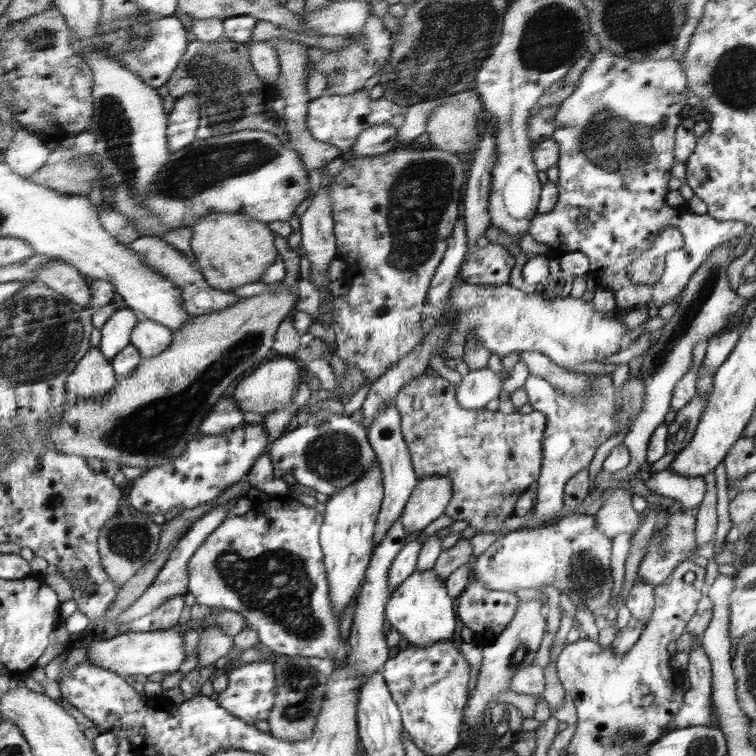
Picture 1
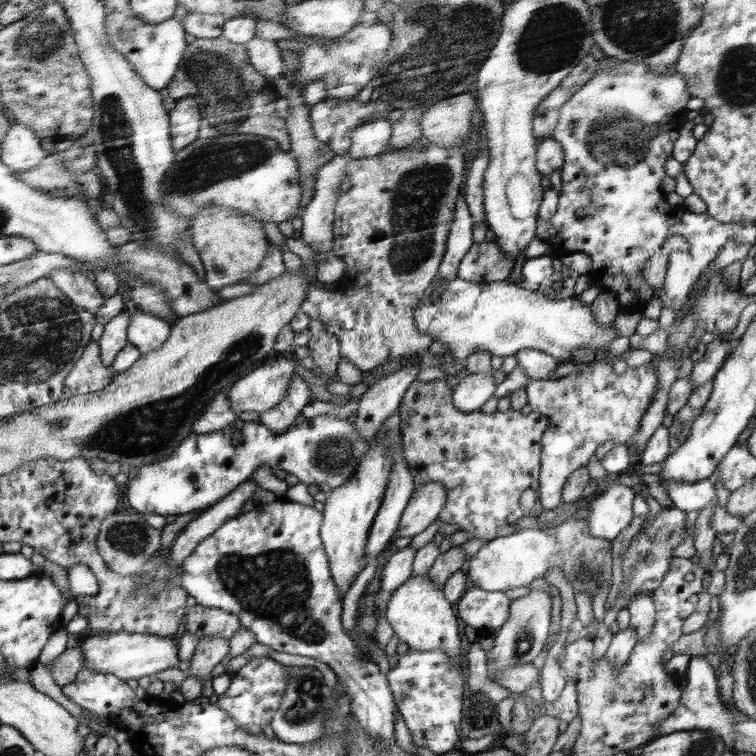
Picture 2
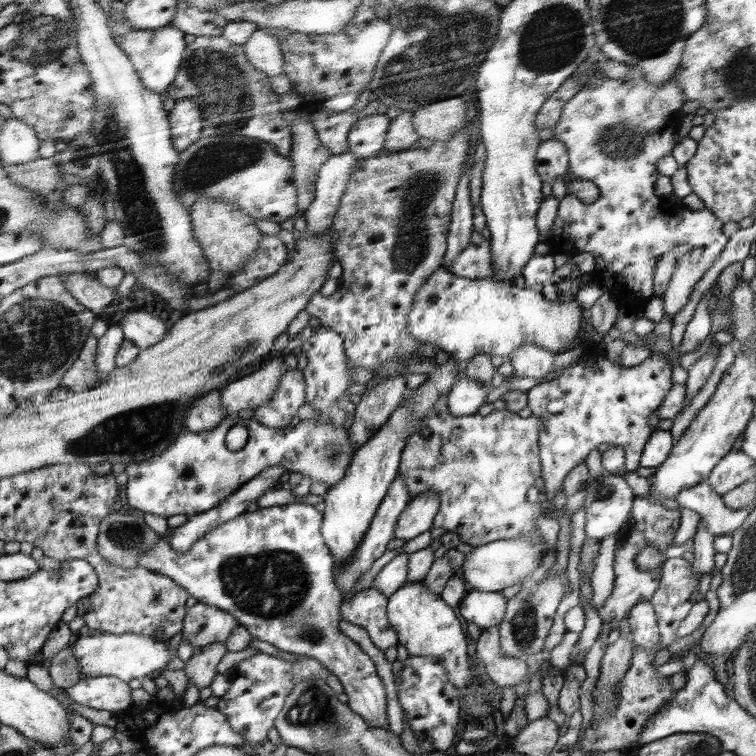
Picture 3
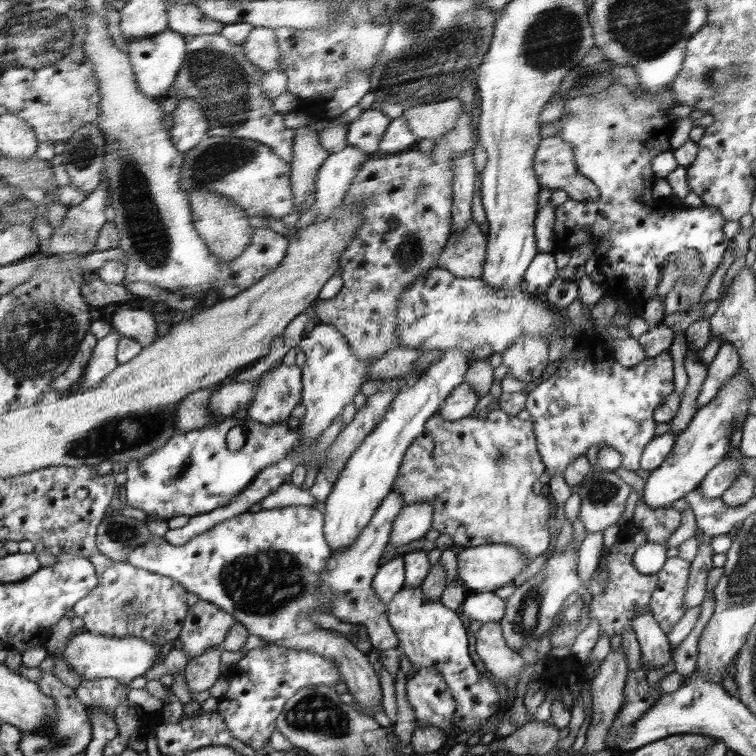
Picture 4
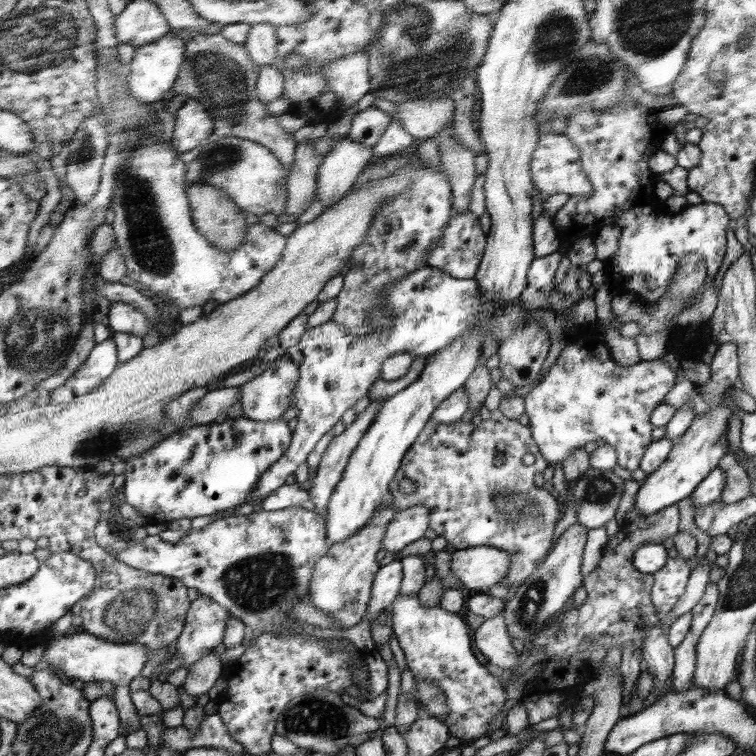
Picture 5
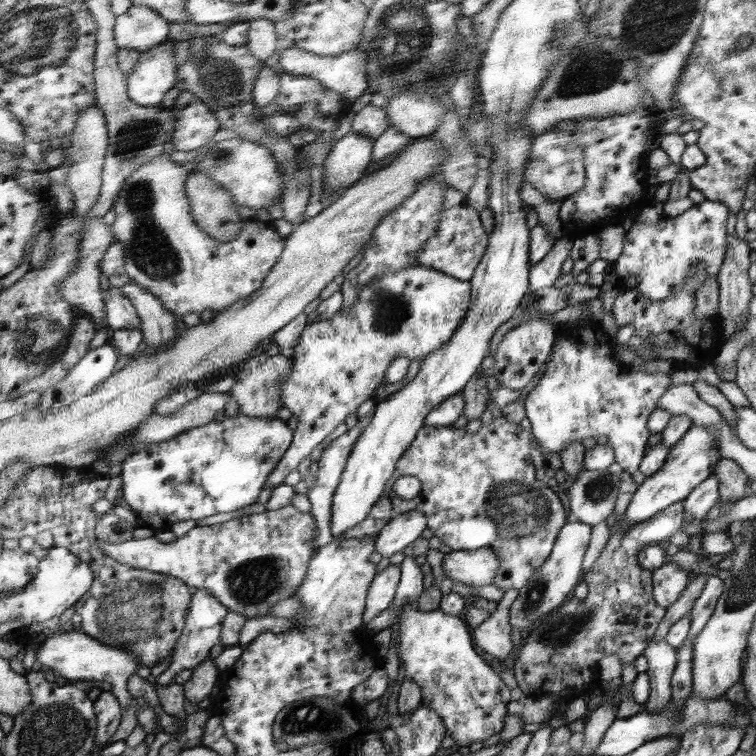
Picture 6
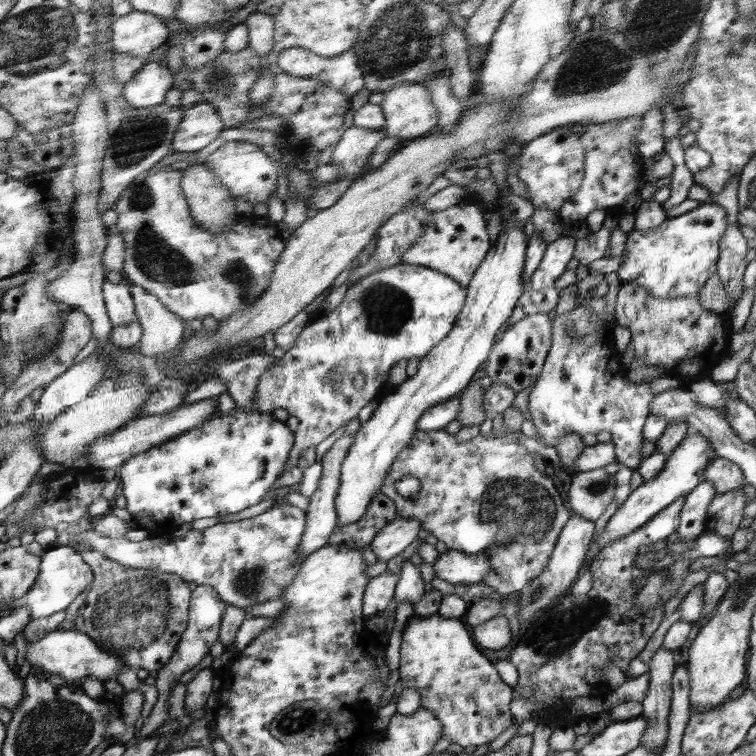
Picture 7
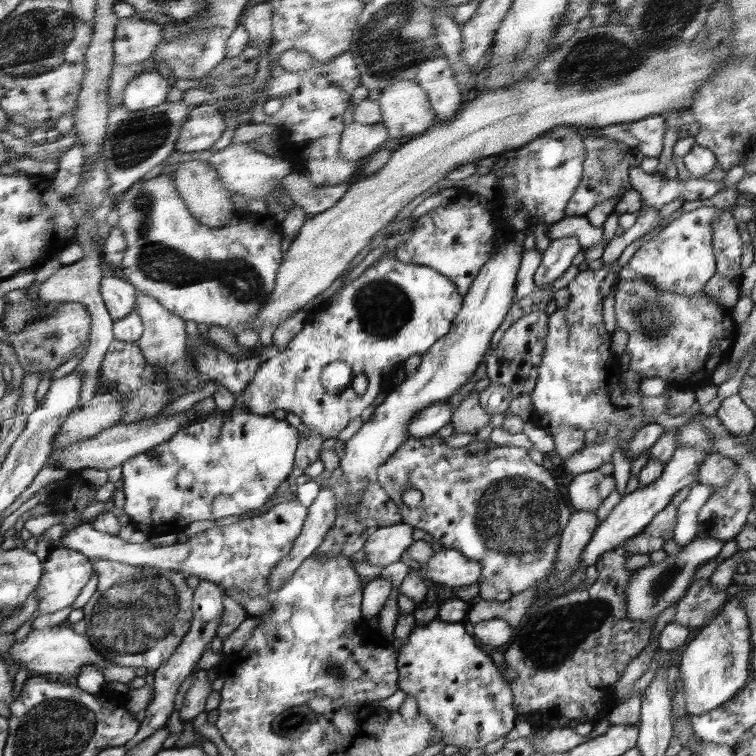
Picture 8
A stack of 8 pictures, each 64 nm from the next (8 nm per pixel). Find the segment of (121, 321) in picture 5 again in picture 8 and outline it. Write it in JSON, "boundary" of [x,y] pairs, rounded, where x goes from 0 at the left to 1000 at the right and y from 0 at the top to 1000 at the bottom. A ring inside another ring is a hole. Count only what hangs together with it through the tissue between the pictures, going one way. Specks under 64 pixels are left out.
{"boundary":[[[142,362],[132,372],[132,389],[136,399],[151,425],[167,422],[175,411],[180,410],[180,384],[175,376],[156,365]]]}

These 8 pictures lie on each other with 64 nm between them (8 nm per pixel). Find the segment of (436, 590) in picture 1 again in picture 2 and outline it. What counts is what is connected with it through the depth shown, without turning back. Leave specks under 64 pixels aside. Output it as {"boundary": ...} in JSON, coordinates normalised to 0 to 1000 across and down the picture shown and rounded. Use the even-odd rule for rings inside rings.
{"boundary":[[[566,759],[544,761],[513,788],[511,816],[529,849],[537,849],[542,858],[586,860],[597,868],[599,878],[611,885],[614,868],[608,862],[608,833],[606,833],[606,817],[601,815],[598,798],[591,792],[586,779],[581,779],[578,772],[571,770]]]}

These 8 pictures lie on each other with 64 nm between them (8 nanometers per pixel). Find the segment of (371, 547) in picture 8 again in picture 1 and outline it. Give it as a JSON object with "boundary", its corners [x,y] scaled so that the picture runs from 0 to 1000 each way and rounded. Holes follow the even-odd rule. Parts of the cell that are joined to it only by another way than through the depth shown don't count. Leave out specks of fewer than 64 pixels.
{"boundary":[[[589,630],[553,634],[528,690],[532,690],[540,706],[558,704],[591,676],[599,655],[601,643]]]}

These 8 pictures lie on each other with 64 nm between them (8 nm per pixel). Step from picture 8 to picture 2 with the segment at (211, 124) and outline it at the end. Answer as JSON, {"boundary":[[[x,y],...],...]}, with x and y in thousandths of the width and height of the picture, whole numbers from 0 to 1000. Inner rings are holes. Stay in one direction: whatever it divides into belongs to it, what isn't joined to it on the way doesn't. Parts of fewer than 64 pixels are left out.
{"boundary":[[[258,128],[234,131],[225,147],[226,180],[233,200],[251,193],[265,172],[263,136]]]}

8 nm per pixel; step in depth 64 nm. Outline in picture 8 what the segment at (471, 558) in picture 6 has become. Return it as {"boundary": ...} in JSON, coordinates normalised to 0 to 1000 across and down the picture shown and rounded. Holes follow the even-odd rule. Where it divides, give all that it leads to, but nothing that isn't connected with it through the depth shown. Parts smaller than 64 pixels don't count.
{"boundary":[[[585,725],[560,746],[558,758],[554,758],[560,767],[566,765],[597,780],[630,772],[636,765],[635,743],[622,741],[603,726]]]}

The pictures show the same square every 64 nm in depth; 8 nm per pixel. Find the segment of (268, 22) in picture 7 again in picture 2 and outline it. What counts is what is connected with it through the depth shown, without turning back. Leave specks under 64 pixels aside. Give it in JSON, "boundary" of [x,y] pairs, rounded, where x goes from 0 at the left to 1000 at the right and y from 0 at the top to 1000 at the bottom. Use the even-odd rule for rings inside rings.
{"boundary":[[[337,48],[324,61],[331,85],[349,103],[360,107],[373,101],[377,79],[365,53],[347,52]]]}

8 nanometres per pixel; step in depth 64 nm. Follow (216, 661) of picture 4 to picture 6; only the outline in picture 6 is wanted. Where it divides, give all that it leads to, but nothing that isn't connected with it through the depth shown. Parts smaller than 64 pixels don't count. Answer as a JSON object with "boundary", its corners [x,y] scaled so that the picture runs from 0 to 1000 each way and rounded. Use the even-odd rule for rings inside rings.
{"boundary":[[[279,869],[261,878],[254,885],[251,898],[242,905],[245,923],[261,933],[266,926],[276,923],[283,905],[288,901],[290,889]]]}

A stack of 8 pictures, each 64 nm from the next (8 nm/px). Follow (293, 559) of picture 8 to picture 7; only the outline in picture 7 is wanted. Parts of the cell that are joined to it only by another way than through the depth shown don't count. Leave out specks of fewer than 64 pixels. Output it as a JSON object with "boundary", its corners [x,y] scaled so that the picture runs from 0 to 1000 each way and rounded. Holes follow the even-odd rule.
{"boundary":[[[459,573],[443,583],[437,595],[430,598],[425,607],[426,624],[421,636],[418,649],[410,657],[409,671],[406,676],[406,697],[405,705],[401,709],[399,722],[396,724],[398,737],[405,738],[409,733],[418,730],[423,724],[431,722],[437,713],[437,708],[442,700],[447,697],[446,677],[443,671],[443,659],[448,644],[448,632],[451,619],[459,598],[468,578]]]}

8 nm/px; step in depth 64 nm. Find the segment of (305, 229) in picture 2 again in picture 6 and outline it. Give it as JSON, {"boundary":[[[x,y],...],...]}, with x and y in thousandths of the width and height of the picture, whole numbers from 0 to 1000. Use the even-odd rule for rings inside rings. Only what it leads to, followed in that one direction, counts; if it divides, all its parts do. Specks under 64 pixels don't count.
{"boundary":[[[467,172],[444,187],[444,190],[437,197],[427,216],[427,251],[437,257],[440,254],[450,254],[451,257],[479,237],[484,231],[484,221],[493,212],[493,188],[495,184],[479,180],[472,175],[467,175]]]}

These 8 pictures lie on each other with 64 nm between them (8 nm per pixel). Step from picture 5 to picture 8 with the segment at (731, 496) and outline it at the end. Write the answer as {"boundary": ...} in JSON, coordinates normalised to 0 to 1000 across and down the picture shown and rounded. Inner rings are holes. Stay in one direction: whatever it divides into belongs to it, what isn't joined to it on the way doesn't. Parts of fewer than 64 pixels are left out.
{"boundary":[[[942,598],[930,608],[925,620],[923,639],[940,643],[943,648],[955,646],[976,623],[978,615],[967,606]]]}

